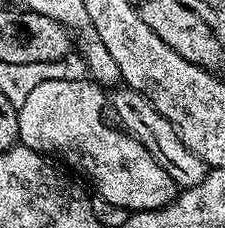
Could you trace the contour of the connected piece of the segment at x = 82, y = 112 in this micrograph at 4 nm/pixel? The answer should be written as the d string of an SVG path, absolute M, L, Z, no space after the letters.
M50 79L32 89L19 108L19 144L44 155L56 153L63 161L71 161L75 169L80 169L95 184L94 192L98 196L109 199L109 203L117 203L117 207L125 207L128 211L140 209L164 209L177 196L177 186L173 178L159 165L152 150L146 149L137 138L114 124L103 122L103 105L105 109L105 93L100 86L90 79Z

